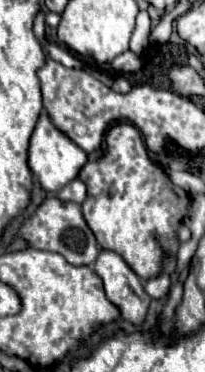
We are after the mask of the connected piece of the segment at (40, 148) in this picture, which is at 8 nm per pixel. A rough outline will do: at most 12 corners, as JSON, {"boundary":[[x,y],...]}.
{"boundary":[[43,112],[29,168],[45,192],[77,178],[87,154]]}

